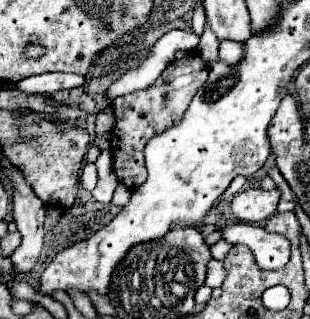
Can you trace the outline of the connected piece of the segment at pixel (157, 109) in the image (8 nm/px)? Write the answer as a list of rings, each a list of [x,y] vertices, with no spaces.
[[[191,51],[191,55],[187,53],[181,59],[175,59],[173,63],[169,63],[169,67],[165,67],[165,71],[157,77],[157,81],[151,87],[113,99],[111,109],[117,117],[117,123],[115,123],[115,129],[111,135],[113,171],[127,189],[137,189],[139,185],[145,183],[147,169],[145,169],[143,149],[145,149],[147,141],[153,135],[157,135],[181,121],[193,95],[207,81],[207,73],[209,73],[209,65],[199,57],[197,51]]]

